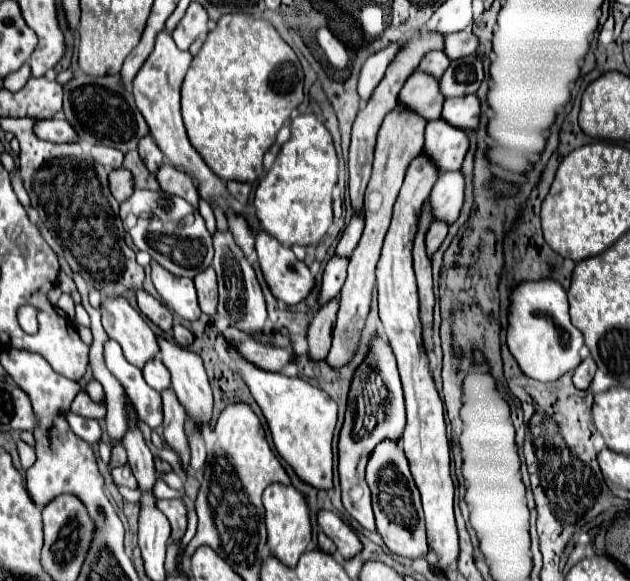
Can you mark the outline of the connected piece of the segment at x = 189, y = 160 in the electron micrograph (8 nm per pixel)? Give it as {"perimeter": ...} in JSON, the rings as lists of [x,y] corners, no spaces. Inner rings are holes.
{"perimeter":[[[160,32],[152,54],[148,56],[148,60],[144,62],[144,66],[140,68],[140,72],[134,78],[134,98],[136,98],[138,110],[142,112],[144,120],[148,122],[150,132],[156,144],[160,146],[160,150],[164,152],[166,160],[170,160],[170,164],[174,164],[176,168],[182,168],[184,172],[192,174],[198,180],[198,192],[202,194],[202,198],[208,202],[210,198],[216,198],[222,210],[226,212],[228,210],[226,188],[222,180],[206,166],[206,162],[196,152],[196,148],[190,144],[184,122],[182,122],[182,114],[180,114],[180,84],[184,80],[184,74],[190,62],[192,62],[190,52],[180,50],[168,32]]]}

